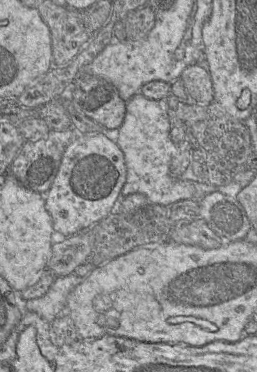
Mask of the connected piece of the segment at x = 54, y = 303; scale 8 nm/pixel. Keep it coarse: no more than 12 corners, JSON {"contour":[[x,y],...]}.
{"contour":[[74,273],[56,277],[45,295],[25,309],[52,323],[83,279]]}

